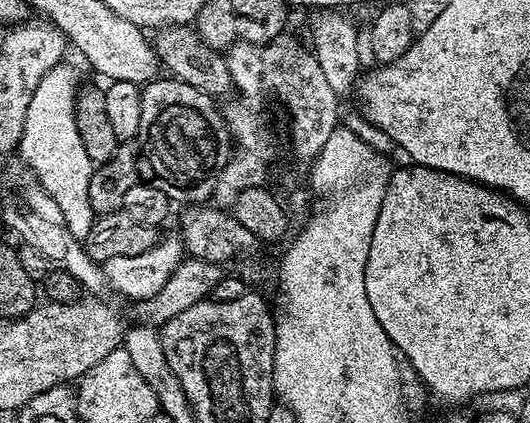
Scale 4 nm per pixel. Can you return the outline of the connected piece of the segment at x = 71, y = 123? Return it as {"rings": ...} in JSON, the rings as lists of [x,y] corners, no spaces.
{"rings":[[[60,62],[45,74],[45,78],[41,78],[33,94],[33,102],[29,102],[29,114],[25,114],[23,137],[19,140],[17,152],[23,155],[20,156],[22,163],[35,171],[53,202],[61,206],[61,214],[65,214],[65,222],[69,230],[73,230],[73,238],[86,241],[97,217],[89,206],[89,178],[93,165],[77,130],[76,97],[75,72]]]}

